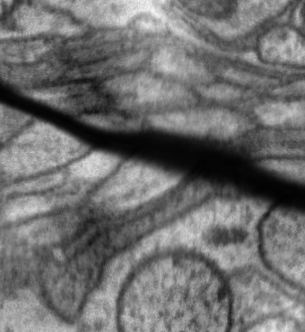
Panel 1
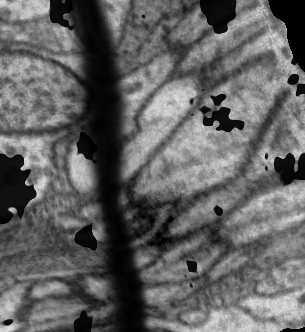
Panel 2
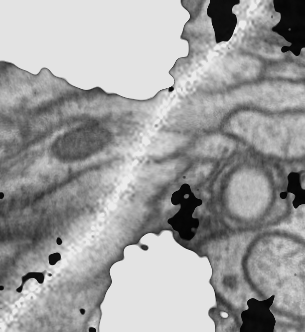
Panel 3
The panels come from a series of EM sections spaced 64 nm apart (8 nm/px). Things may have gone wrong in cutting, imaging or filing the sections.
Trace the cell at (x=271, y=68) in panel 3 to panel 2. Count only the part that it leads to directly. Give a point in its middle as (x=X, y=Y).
(x=45, y=287)

